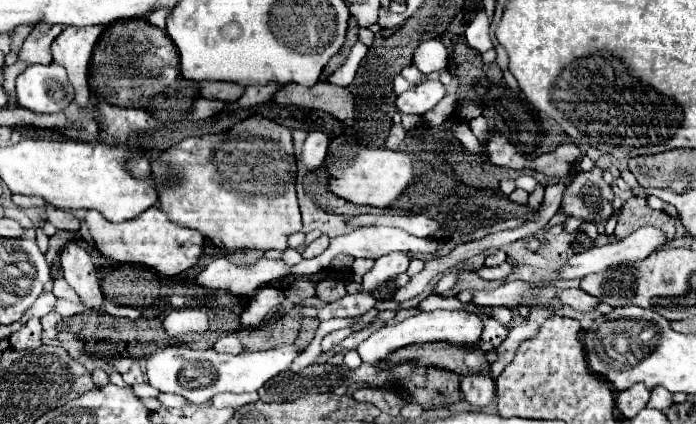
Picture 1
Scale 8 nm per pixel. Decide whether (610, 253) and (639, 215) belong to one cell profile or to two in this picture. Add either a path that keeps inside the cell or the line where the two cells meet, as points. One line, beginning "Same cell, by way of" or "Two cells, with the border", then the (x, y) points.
Two cells, with the border (616, 240), (622, 240), (629, 236), (629, 234), (636, 232), (639, 228), (651, 225), (663, 230), (670, 241)

